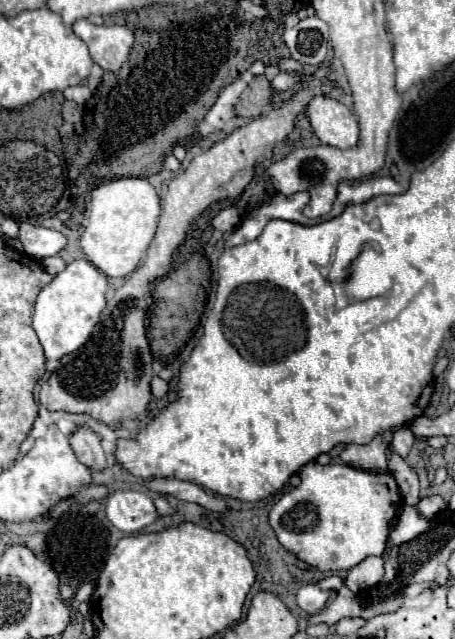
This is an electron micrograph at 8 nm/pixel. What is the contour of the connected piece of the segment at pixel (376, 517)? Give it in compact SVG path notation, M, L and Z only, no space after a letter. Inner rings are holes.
M309 463L299 471L301 485L287 491L271 509L269 523L279 543L295 553L303 563L319 571L351 569L363 557L383 555L391 521L395 519L401 503L399 487L391 473L369 473L349 465L319 465ZM313 505L317 517L309 521L303 531L297 525L281 523L281 517L289 513L287 507Z

